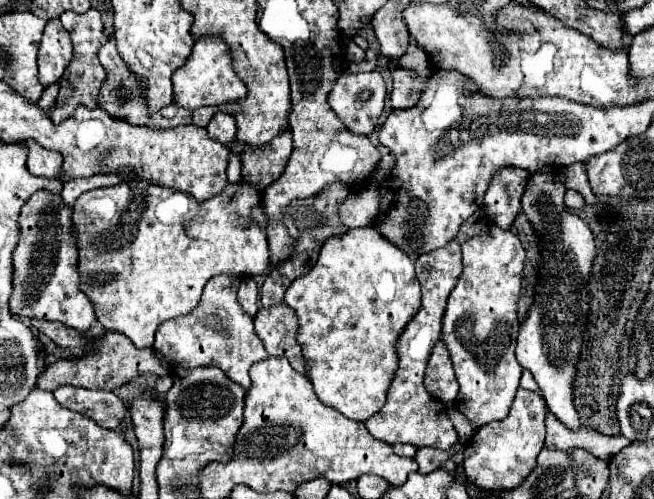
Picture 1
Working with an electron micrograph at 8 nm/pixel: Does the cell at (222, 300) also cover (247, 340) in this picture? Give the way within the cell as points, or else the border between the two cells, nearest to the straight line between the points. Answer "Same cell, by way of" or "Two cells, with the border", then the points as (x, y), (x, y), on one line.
Same cell, by way of (244, 330)

